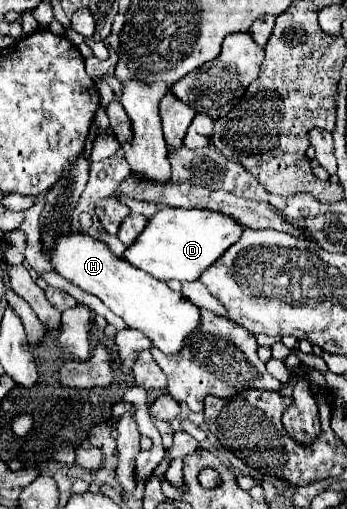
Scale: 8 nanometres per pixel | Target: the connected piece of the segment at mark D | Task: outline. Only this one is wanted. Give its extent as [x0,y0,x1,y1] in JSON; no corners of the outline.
[123,208,241,280]

